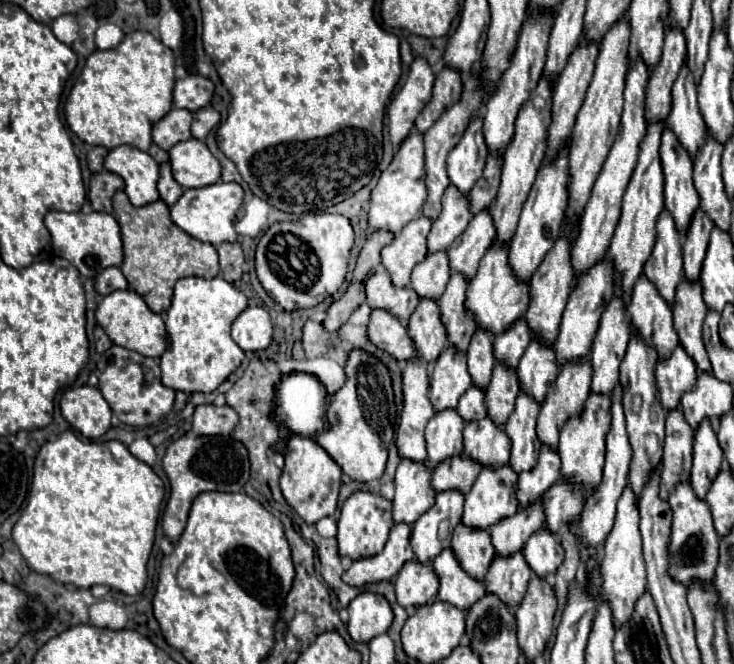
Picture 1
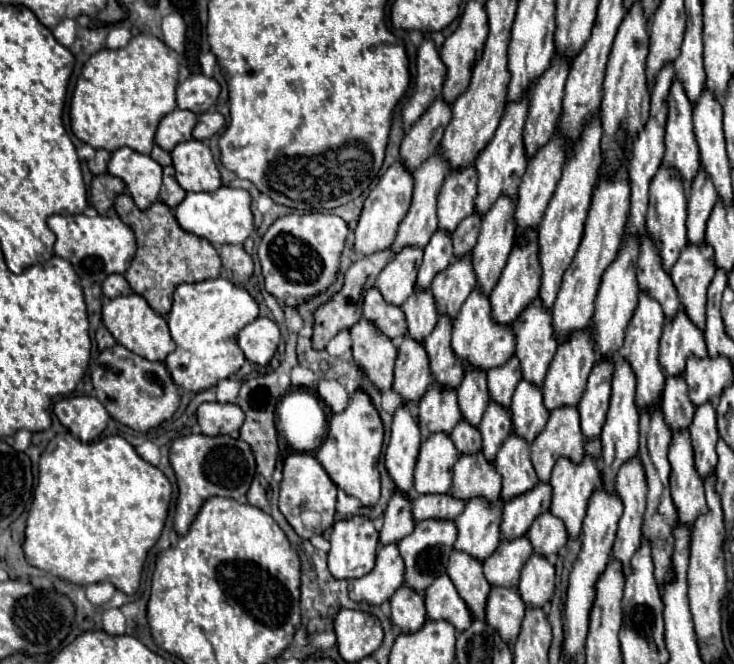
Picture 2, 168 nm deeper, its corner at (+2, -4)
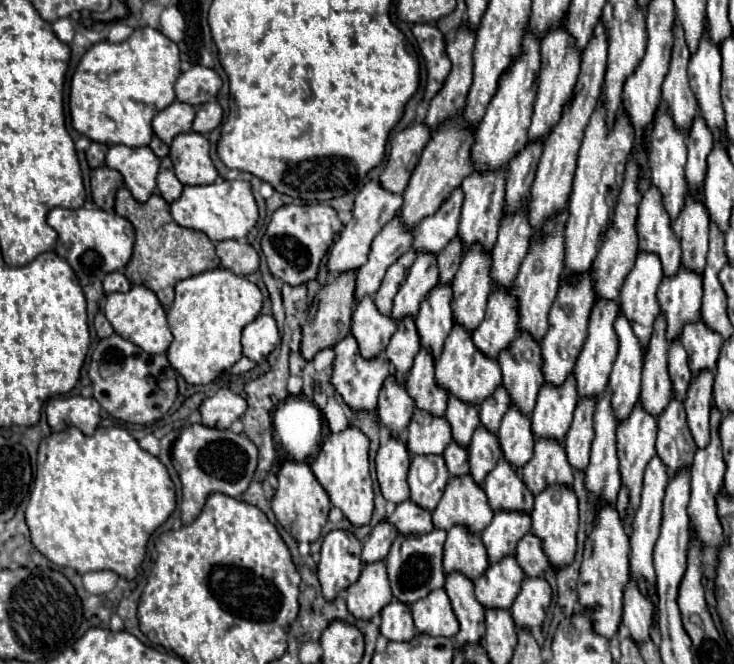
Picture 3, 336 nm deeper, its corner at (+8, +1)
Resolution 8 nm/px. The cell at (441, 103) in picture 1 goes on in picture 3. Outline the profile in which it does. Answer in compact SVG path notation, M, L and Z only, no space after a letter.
M424 123L406 127L404 131L396 133L390 141L392 151L388 163L380 175L380 185L390 193L402 193L408 185L412 169L420 161L422 149L430 139L430 129Z

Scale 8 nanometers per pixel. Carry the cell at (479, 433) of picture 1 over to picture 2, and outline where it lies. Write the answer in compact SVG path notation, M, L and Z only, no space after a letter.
M482 450L478 454L462 454L454 464L454 484L452 494L462 500L474 496L484 496L496 500L502 488L502 476L498 474L494 462L490 462Z

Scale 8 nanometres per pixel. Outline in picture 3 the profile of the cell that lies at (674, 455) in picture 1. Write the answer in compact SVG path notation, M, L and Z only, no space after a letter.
M680 337L670 343L668 371L670 371L670 379L672 379L672 385L674 385L676 399L684 399L688 385L690 385L690 379L692 379L692 371L688 367L688 353L682 347Z

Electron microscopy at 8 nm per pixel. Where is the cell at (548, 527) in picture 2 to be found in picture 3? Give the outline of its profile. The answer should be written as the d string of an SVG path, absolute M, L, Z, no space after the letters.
M532 533L520 539L516 547L516 561L520 561L520 567L524 569L526 577L542 577L548 569L548 559L542 551L542 541Z

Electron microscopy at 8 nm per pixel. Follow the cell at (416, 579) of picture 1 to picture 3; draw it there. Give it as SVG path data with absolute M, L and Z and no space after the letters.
M392 599L392 603L382 609L380 633L388 641L410 641L416 635L416 627L412 621L410 607Z

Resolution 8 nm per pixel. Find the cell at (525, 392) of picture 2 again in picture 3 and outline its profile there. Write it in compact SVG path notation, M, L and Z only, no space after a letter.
M510 407L502 419L498 441L502 449L502 457L516 465L516 473L532 459L534 451L534 435L530 429L530 417L526 417L516 407Z

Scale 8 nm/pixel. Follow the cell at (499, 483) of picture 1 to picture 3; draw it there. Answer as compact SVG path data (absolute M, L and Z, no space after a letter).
M452 527L448 531L448 539L444 543L444 575L448 573L464 573L470 581L476 581L484 569L488 569L486 549L478 535L470 535L466 527Z

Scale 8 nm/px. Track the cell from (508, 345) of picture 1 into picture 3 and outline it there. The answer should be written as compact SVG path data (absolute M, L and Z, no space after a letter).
M500 385L492 397L488 397L482 405L480 405L480 425L484 429L488 429L490 433L496 433L500 427L500 421L504 417L504 413L510 407L510 397L506 393L506 389Z

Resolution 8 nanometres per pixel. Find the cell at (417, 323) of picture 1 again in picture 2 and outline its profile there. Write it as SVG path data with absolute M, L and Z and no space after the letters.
M404 334L394 368L392 388L402 396L404 402L416 402L430 384L430 370L426 370L426 350L422 350L422 342L414 342L410 334Z

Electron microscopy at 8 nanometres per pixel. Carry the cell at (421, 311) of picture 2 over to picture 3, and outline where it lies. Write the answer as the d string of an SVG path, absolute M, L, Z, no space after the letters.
M406 317L398 323L398 329L384 351L384 357L392 365L392 375L396 377L398 383L404 385L418 351L420 351L420 341L418 341L414 319Z

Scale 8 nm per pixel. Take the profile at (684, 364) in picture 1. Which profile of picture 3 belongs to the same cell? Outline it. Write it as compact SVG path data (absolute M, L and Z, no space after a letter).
M680 267L676 275L664 277L658 289L660 311L668 321L668 341L682 333L684 323L700 317L702 299L702 275Z

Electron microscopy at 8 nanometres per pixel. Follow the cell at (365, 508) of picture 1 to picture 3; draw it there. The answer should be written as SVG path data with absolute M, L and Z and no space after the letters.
M330 531L320 549L318 579L322 585L322 595L334 601L344 589L354 585L362 571L360 561L362 543L346 531Z

